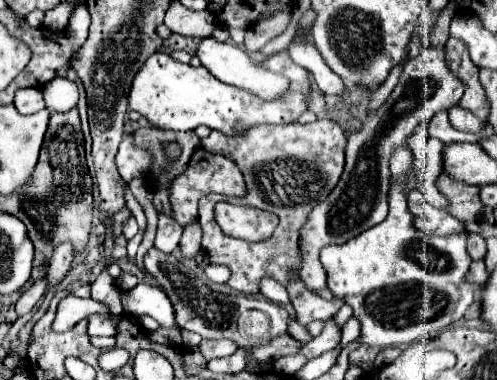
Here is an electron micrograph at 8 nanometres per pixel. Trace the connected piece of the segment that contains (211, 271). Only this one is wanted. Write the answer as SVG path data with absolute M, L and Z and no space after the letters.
M207 266L205 274L213 276L211 280L215 280L215 282L225 282L229 278L229 268L225 268L225 266Z

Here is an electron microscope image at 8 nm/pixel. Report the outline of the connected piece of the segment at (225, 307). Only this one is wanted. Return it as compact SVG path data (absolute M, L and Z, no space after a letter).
M151 248L143 258L145 270L157 278L161 290L169 296L175 310L175 324L181 330L197 332L207 340L227 338L237 342L239 346L261 346L287 330L289 314L283 306L273 304L265 298L239 296L239 294L221 294L213 292L207 284L203 284L191 268L187 268L181 260L171 254L163 254L157 248Z

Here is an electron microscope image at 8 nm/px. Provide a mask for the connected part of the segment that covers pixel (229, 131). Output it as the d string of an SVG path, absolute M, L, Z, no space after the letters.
M155 52L153 56L149 56L149 60L145 62L145 66L141 68L141 72L137 72L131 92L129 92L129 108L139 112L141 116L145 116L153 126L163 128L163 130L195 130L197 126L207 126L211 130L217 130L225 136L241 136L243 132L247 132L253 126L259 124L289 124L295 122L305 110L307 110L307 90L309 90L309 78L307 78L307 70L297 66L291 58L289 52L279 52L269 56L265 62L265 68L273 70L273 72L281 72L283 76L287 76L291 80L291 88L289 88L289 96L285 96L283 100L275 100L275 102L263 102L257 100L257 96L249 96L249 92L241 92L241 88L233 88L229 84L219 82L207 68L199 66L193 68L189 64L179 64L175 60L171 60L169 54L165 52Z

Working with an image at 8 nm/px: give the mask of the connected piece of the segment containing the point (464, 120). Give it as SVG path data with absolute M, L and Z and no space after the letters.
M453 106L449 110L449 124L461 132L479 132L481 128L481 120L477 120L477 116L461 106Z

